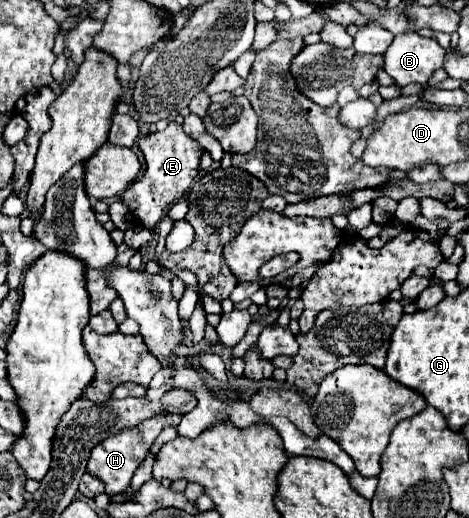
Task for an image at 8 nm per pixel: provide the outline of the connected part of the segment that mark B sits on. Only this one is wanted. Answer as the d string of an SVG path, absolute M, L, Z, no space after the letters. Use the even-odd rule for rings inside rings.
M416 32L398 34L384 54L384 70L396 86L426 84L428 78L442 68L446 50L432 38L422 38Z

